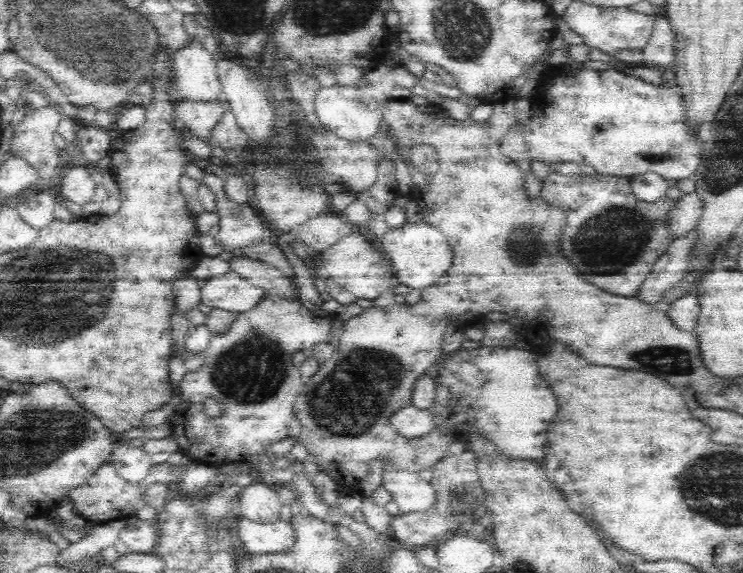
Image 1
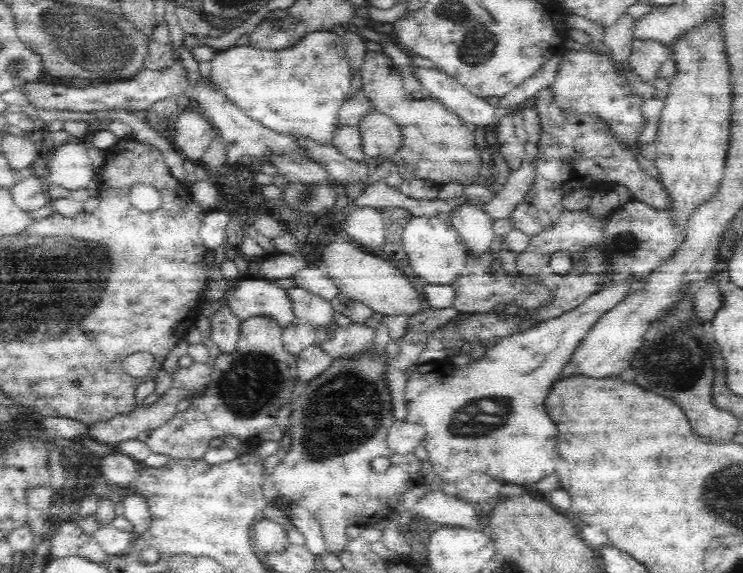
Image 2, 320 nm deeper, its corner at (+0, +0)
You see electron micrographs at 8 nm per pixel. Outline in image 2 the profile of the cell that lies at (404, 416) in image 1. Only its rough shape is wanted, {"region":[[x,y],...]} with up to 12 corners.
{"region":[[395,420],[388,430],[395,454],[412,454],[425,439],[418,423]]}

